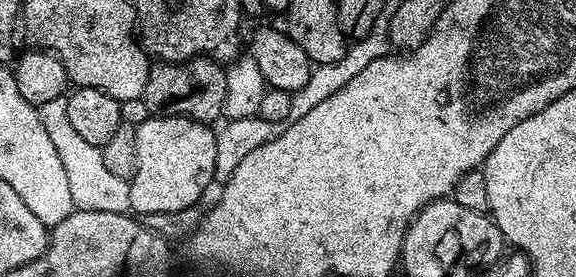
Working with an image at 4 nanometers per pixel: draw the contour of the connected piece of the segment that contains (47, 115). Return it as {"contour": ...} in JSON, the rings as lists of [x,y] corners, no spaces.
{"contour":[[[59,96],[53,101],[47,101],[38,108],[38,113],[42,127],[49,134],[49,141],[53,142],[54,149],[62,159],[76,208],[83,211],[126,214],[131,208],[130,182],[109,173],[109,169],[105,166],[102,148],[89,144],[89,141],[82,140],[77,133],[73,133],[66,98]]]}

